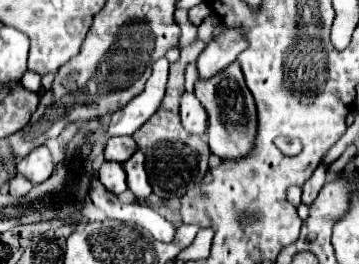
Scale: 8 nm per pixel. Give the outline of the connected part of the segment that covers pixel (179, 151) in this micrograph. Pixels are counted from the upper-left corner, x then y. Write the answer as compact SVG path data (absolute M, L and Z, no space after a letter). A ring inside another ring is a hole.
M196 41L180 51L180 59L170 63L170 81L166 97L160 105L160 109L144 123L132 137L138 145L138 149L146 155L146 173L150 179L150 185L158 197L170 199L170 197L184 197L190 189L196 189L202 185L204 175L208 173L208 157L210 147L202 137L188 133L180 123L180 97L184 93L184 67L194 61L206 45L202 41Z

